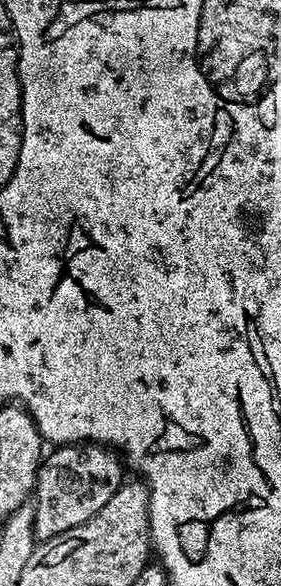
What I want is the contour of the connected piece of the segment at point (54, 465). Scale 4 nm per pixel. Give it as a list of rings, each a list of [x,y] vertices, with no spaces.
[[[65,444],[48,451],[44,455],[43,462],[39,466],[37,482],[33,491],[33,505],[35,507],[35,517],[33,518],[33,530],[35,531],[36,541],[54,541],[67,535],[69,530],[89,522],[97,510],[117,494],[120,484],[124,483],[125,464],[122,459],[112,449],[102,444]]]

